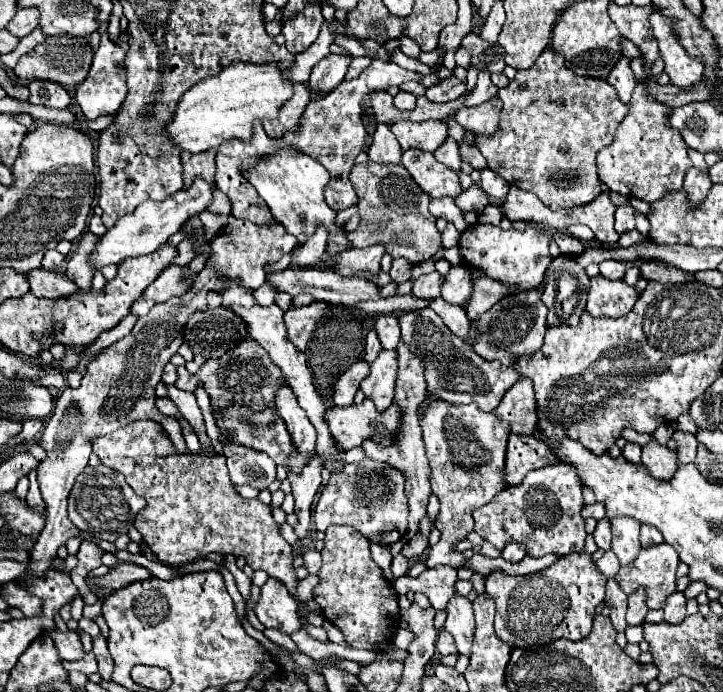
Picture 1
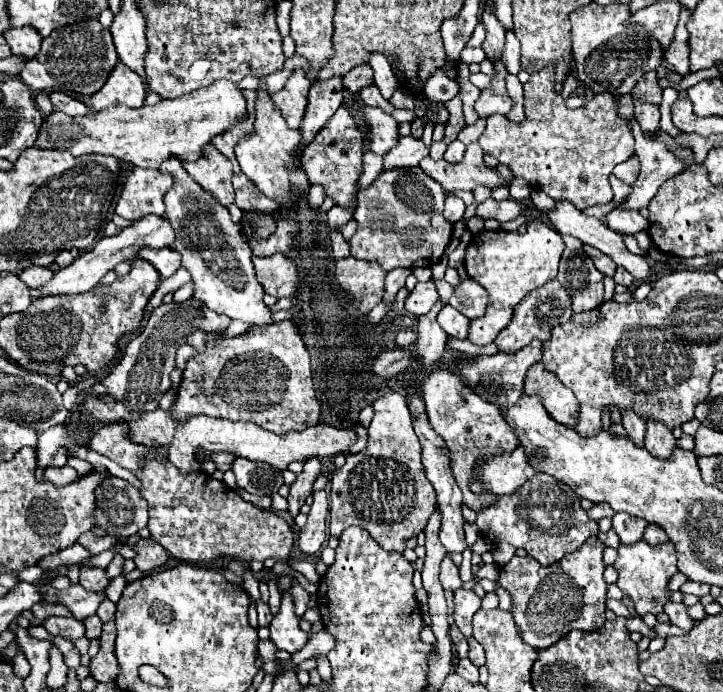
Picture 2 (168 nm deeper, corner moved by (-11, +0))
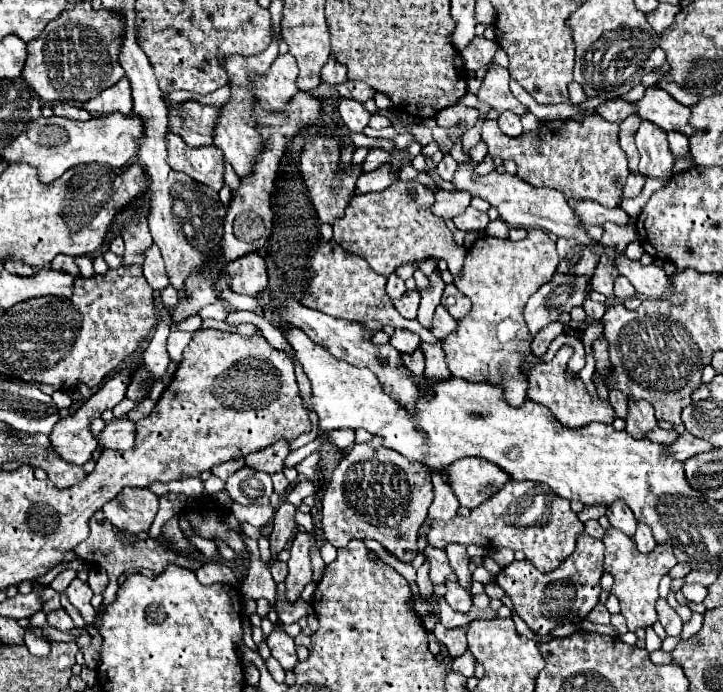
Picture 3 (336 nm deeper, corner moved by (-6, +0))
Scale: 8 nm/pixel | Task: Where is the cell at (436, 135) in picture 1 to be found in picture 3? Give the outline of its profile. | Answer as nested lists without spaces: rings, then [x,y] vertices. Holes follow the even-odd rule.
[[[391,161],[383,163],[379,169],[371,171],[369,175],[361,175],[357,179],[357,191],[359,193],[369,193],[369,191],[383,191],[385,187],[389,187],[393,181],[397,181],[399,171],[393,169]]]

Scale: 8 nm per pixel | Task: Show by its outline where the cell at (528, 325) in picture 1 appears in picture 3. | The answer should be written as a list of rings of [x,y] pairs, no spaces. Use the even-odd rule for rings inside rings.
[[[555,273],[553,279],[537,289],[533,293],[523,309],[523,315],[527,319],[527,327],[531,335],[537,335],[539,329],[543,329],[547,323],[559,321],[567,309],[579,307],[585,297],[587,281],[583,277],[575,275],[559,275]]]

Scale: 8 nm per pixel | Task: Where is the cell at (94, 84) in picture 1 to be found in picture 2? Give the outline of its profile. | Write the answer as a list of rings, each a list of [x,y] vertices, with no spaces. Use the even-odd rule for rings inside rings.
[[[118,63],[116,71],[112,71],[112,75],[108,77],[108,83],[104,83],[104,87],[96,95],[92,95],[92,109],[100,111],[104,107],[120,103],[128,107],[140,107],[144,105],[144,99],[146,99],[146,89],[140,75],[128,71],[124,63]]]

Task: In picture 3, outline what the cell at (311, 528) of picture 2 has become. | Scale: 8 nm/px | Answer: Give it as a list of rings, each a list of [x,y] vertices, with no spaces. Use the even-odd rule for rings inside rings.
[[[299,533],[295,535],[293,543],[291,543],[291,557],[287,561],[289,573],[285,579],[287,585],[287,599],[289,601],[297,601],[297,597],[301,595],[303,587],[307,583],[313,581],[313,569],[311,569],[311,547],[315,545],[315,533]]]

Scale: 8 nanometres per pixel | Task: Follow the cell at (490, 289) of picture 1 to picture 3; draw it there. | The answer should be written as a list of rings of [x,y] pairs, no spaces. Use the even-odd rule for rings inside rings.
[[[453,283],[445,287],[441,305],[449,311],[449,315],[453,319],[463,319],[463,315],[467,315],[467,311],[471,311],[471,299],[467,299],[467,295],[457,291],[457,287]]]

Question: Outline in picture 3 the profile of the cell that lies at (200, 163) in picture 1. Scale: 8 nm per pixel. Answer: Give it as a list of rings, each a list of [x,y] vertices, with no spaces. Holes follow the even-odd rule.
[[[169,133],[167,135],[167,147],[169,147],[169,165],[175,171],[181,171],[189,175],[191,179],[211,187],[213,191],[219,191],[223,181],[223,153],[217,147],[187,147],[179,135]]]

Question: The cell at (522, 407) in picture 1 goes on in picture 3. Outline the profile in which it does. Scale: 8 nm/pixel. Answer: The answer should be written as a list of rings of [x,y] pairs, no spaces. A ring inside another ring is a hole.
[[[563,345],[557,351],[557,357],[553,357],[553,361],[549,363],[537,363],[529,369],[527,373],[527,397],[535,403],[541,403],[545,407],[549,407],[555,415],[555,419],[565,425],[565,427],[583,427],[595,421],[601,423],[611,423],[615,419],[613,407],[599,399],[599,397],[589,397],[585,385],[581,379],[565,379],[565,369],[567,369],[567,361],[573,355],[573,347],[571,345]]]

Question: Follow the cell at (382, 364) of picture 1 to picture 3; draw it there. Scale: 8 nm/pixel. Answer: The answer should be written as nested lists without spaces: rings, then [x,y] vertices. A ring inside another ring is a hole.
[[[375,435],[371,441],[355,445],[335,467],[323,497],[323,533],[333,547],[345,547],[351,539],[377,539],[399,561],[411,563],[417,555],[417,531],[431,501],[429,467],[383,447],[383,441]]]

